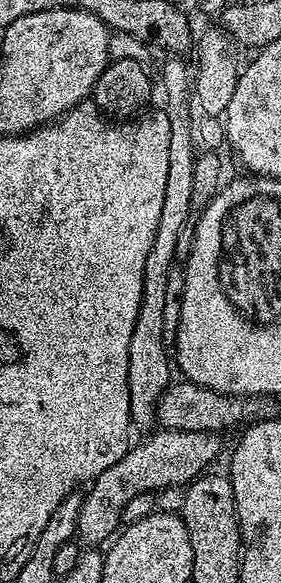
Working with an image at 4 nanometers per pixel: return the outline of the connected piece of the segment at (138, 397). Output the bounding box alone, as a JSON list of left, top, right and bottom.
[128,56,196,432]

